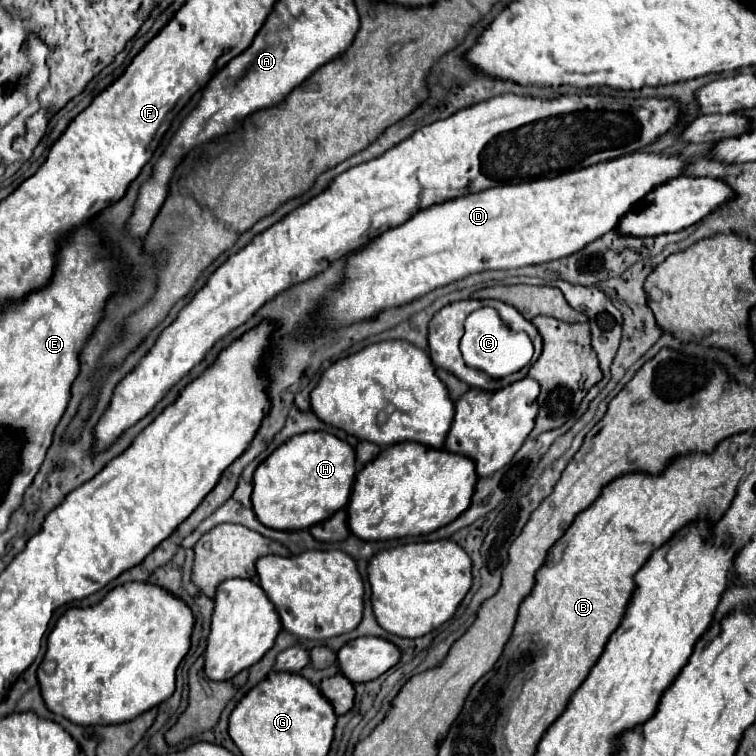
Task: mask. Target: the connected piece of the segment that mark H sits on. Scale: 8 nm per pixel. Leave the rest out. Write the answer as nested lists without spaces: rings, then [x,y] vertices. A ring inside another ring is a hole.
[[[326,431],[294,435],[256,467],[252,479],[254,513],[266,527],[278,531],[308,529],[346,507],[354,475],[356,453],[348,443]]]

